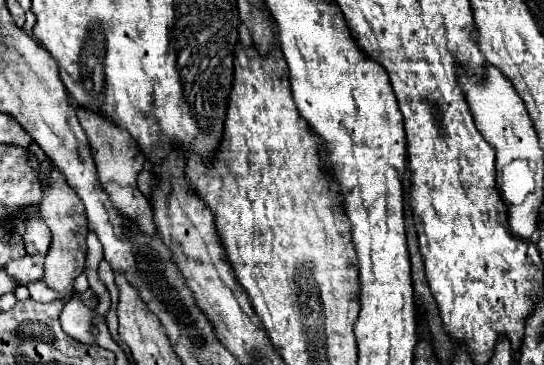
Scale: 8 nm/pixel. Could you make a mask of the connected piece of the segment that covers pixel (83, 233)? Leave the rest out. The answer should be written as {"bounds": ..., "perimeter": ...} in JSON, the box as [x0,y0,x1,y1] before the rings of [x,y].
{"bounds":[41,166,87,302],"perimeter":[[[53,166],[51,174],[49,174],[49,182],[51,188],[49,192],[43,196],[41,200],[41,216],[45,220],[45,224],[49,226],[53,240],[51,240],[51,248],[45,256],[45,284],[55,290],[61,298],[61,302],[67,302],[73,294],[73,282],[75,278],[83,272],[85,268],[85,256],[87,256],[87,216],[85,216],[85,208],[83,202],[79,200],[79,196],[75,194],[75,190],[67,184],[65,176]]]}

